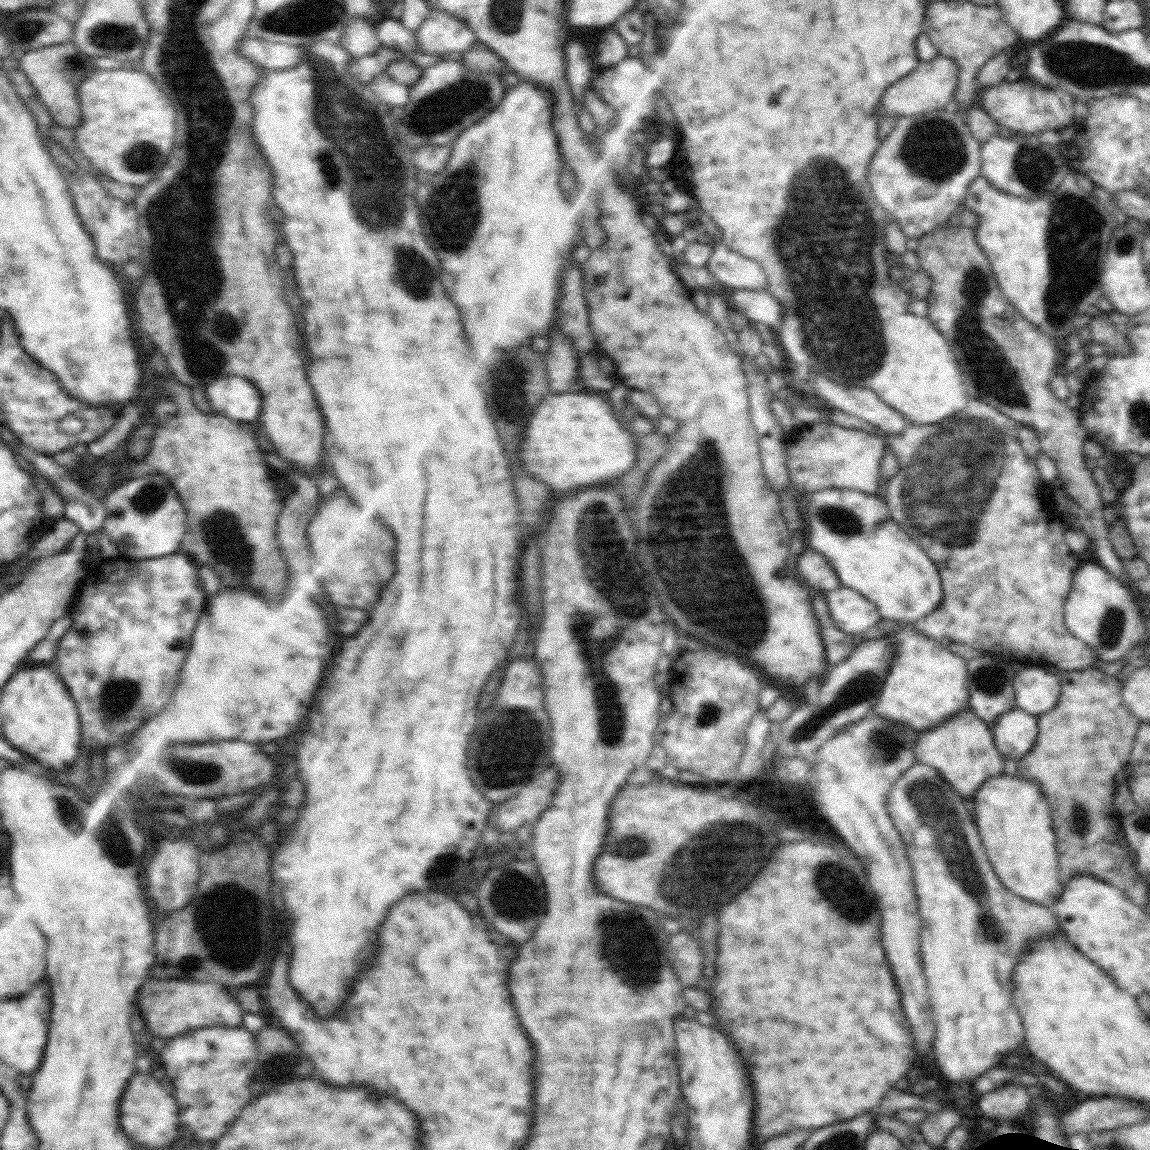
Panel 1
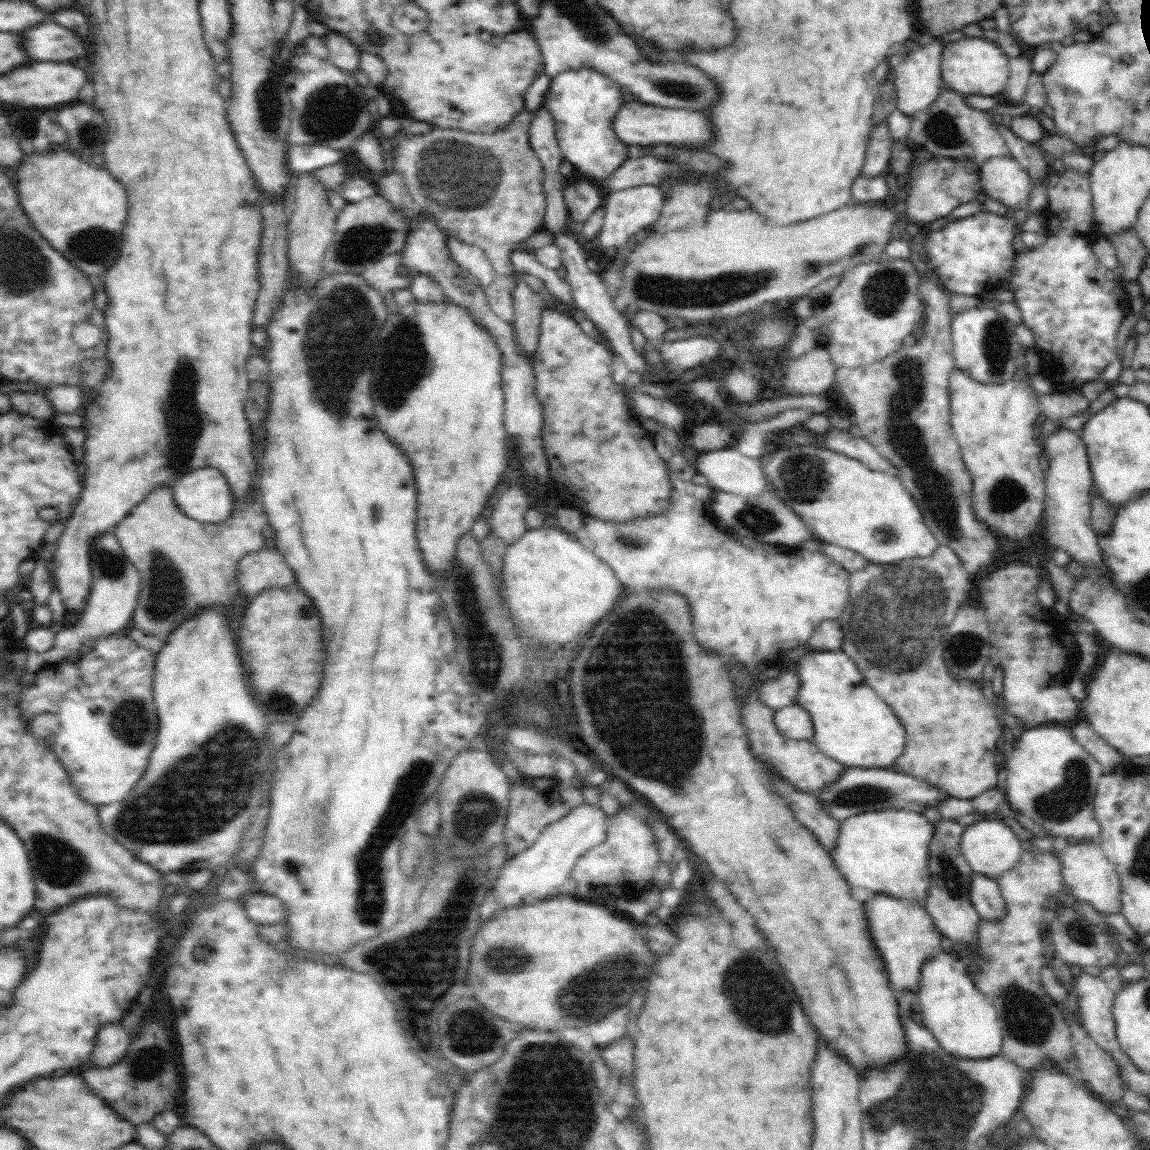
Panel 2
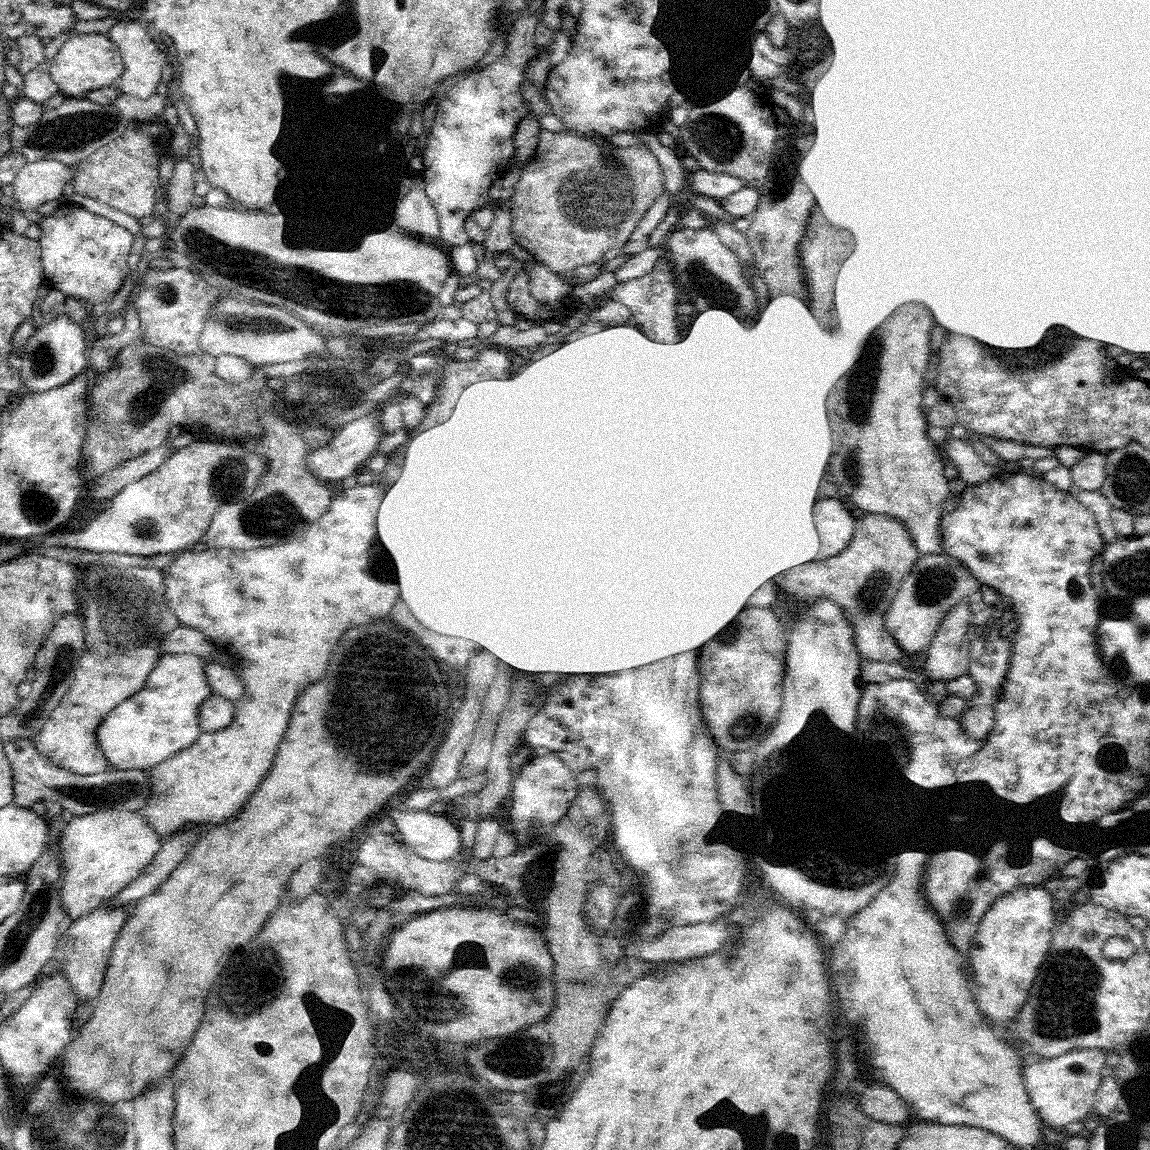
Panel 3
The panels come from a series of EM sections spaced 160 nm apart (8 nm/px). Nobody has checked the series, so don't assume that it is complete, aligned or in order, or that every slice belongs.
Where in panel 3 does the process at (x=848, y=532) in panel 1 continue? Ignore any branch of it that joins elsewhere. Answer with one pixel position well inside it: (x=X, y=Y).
(x=142, y=731)

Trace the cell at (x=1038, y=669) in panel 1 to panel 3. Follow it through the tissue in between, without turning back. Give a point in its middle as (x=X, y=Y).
(x=14, y=838)

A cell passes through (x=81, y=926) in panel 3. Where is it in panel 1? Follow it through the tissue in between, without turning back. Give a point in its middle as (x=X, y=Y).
(x=964, y=749)

